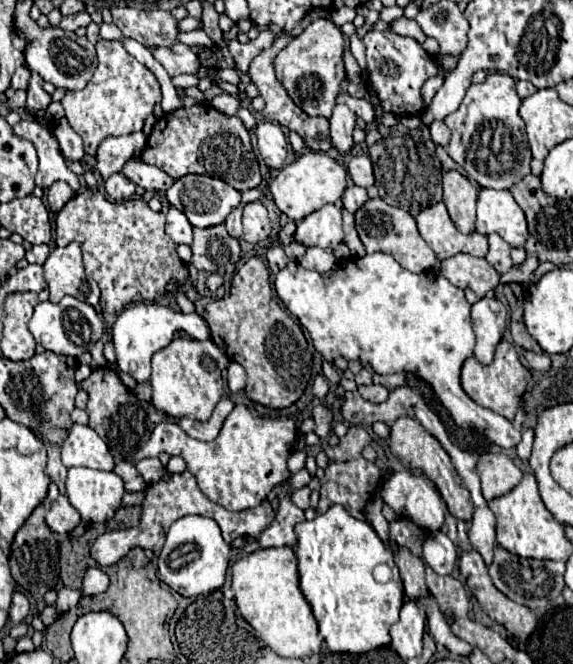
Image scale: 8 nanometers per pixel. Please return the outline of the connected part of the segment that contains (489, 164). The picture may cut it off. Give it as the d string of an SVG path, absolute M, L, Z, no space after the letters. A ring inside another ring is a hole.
M489 72L485 82L469 86L459 110L455 110L455 114L449 114L445 118L445 124L451 128L451 142L445 146L447 154L459 166L465 168L465 172L471 180L475 180L483 188L511 188L525 174L531 172L531 168L529 168L531 150L527 146L525 124L517 112L519 104L521 104L521 98L515 92L515 80L503 72Z

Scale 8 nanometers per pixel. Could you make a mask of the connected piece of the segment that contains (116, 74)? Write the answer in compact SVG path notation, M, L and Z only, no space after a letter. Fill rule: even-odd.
M99 40L95 48L99 66L91 82L83 90L69 92L61 100L61 106L65 108L65 118L71 128L83 138L85 152L89 156L97 156L99 144L109 136L125 136L131 132L139 132L143 128L145 118L161 100L161 88L157 78L125 50L121 40Z

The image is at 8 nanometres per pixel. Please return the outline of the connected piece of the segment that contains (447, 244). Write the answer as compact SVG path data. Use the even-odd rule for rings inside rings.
M437 202L425 210L421 210L417 216L417 228L423 240L433 248L439 260L451 258L459 252L471 254L471 256L485 256L487 254L487 236L483 234L461 234L449 214L443 202Z

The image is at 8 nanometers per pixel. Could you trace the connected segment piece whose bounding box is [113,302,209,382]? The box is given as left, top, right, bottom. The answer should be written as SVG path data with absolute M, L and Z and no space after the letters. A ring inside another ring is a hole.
M135 302L129 304L115 320L113 324L113 344L117 352L117 366L121 372L131 374L137 382L145 382L151 376L151 356L165 348L175 332L185 332L195 340L207 340L209 338L209 326L207 322L191 312L185 314L181 310L173 310L171 306L159 304L159 302Z

